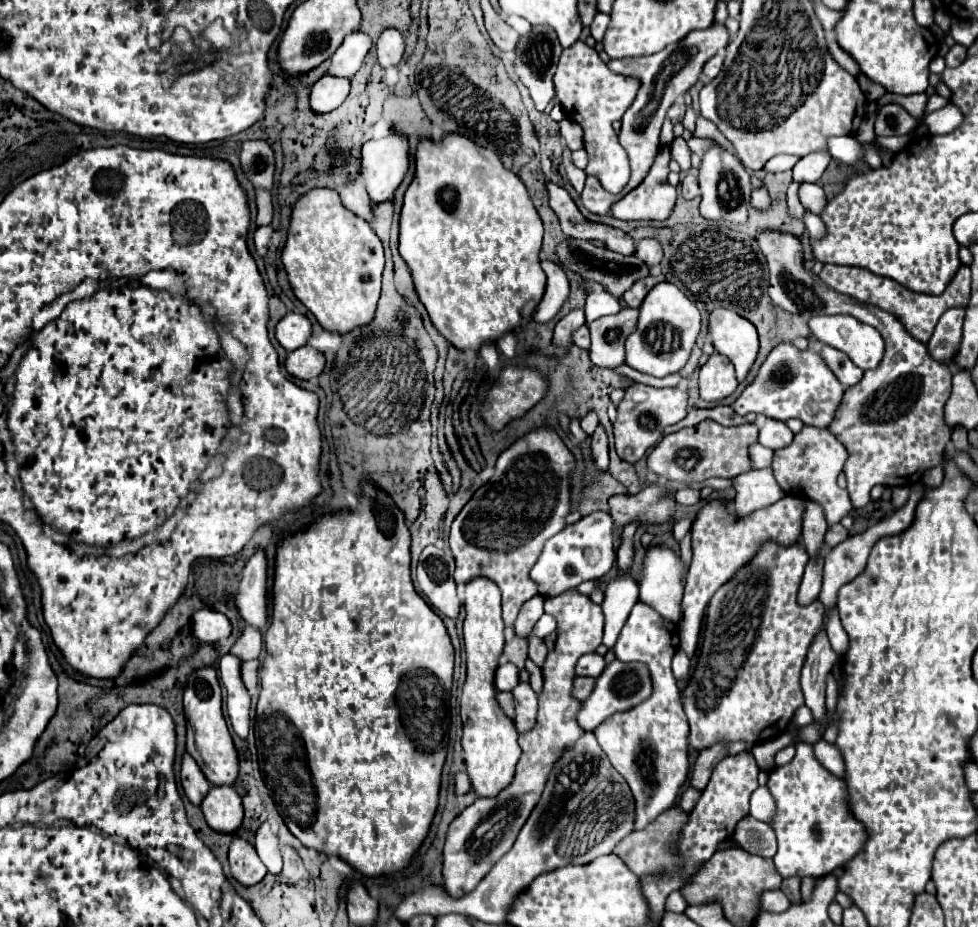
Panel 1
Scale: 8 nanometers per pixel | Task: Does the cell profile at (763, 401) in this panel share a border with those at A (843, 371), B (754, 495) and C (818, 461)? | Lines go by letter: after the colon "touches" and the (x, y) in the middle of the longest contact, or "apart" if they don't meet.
A: touches (831, 371)
B: apart
C: touches (816, 426)

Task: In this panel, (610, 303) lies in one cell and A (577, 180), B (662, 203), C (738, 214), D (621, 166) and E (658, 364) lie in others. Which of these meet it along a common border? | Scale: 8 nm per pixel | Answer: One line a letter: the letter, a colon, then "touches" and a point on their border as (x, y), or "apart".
A: apart
B: apart
C: apart
D: apart
E: apart

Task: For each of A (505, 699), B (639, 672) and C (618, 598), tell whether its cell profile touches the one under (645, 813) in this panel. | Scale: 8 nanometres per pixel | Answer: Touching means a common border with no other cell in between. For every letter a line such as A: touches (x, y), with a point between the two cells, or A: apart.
A: apart
B: touches (638, 703)
C: touches (625, 622)

